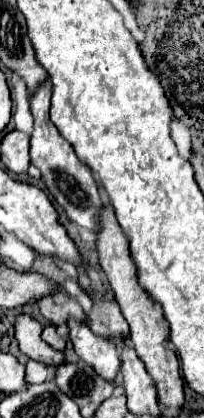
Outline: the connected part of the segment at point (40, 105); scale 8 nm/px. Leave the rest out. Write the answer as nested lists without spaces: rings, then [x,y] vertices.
[[[44,81],[32,95],[30,95],[30,111],[34,117],[34,131],[30,137],[30,159],[32,165],[40,169],[42,179],[52,193],[54,201],[66,211],[68,219],[76,225],[88,227],[96,231],[96,213],[102,207],[102,199],[92,177],[92,171],[78,159],[76,151],[70,147],[66,139],[62,139],[56,125],[50,121],[50,81]]]

